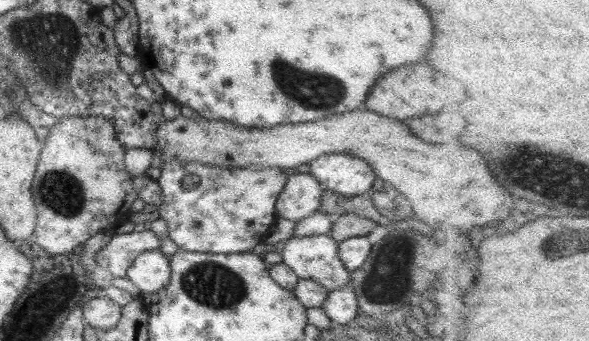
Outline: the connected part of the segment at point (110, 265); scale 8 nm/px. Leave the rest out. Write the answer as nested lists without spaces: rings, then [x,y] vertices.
[[[147,227],[142,232],[115,235],[96,251],[96,263],[114,278],[125,278],[126,269],[141,252],[158,250],[164,245]]]

